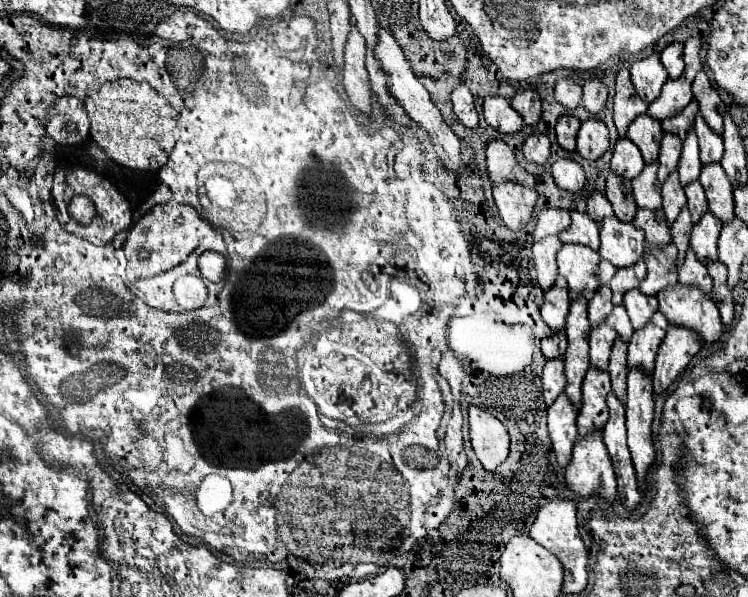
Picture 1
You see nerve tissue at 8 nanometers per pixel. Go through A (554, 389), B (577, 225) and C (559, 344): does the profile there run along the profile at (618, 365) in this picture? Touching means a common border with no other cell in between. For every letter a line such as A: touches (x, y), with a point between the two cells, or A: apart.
A: apart
B: apart
C: apart

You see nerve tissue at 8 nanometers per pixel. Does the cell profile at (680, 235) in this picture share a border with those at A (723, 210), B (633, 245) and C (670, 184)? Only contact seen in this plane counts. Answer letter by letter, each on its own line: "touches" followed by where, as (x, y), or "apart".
A: apart
B: apart
C: touches (678, 216)

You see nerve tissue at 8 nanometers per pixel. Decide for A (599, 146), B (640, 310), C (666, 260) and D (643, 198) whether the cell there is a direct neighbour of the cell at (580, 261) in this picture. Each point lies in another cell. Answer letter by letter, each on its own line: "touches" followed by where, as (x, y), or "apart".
A: apart
B: apart
C: apart
D: apart

